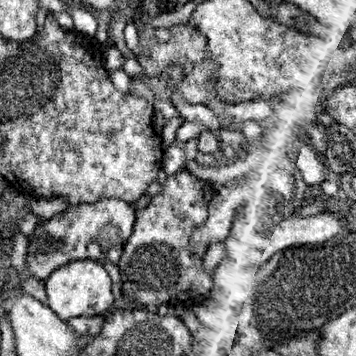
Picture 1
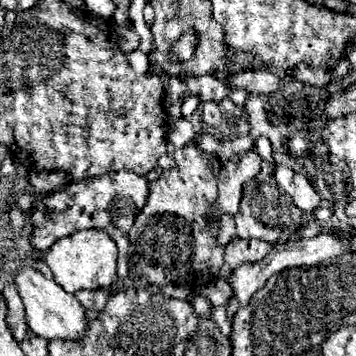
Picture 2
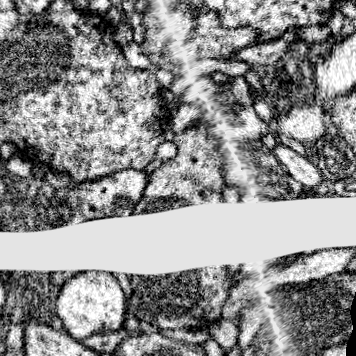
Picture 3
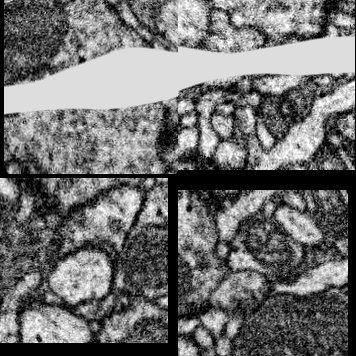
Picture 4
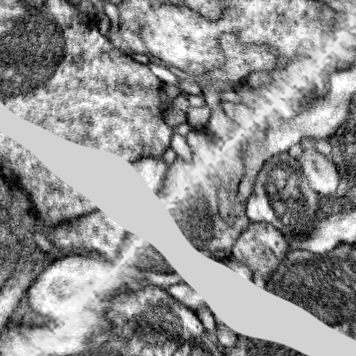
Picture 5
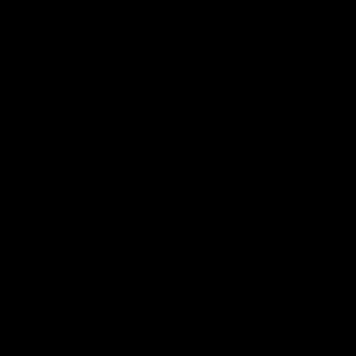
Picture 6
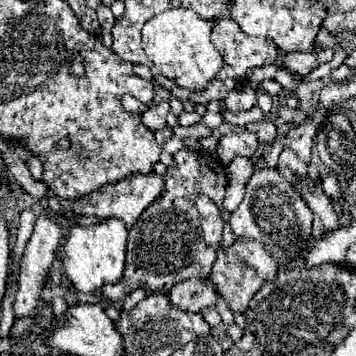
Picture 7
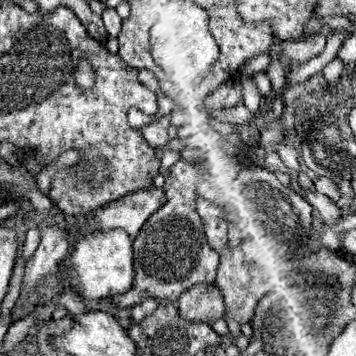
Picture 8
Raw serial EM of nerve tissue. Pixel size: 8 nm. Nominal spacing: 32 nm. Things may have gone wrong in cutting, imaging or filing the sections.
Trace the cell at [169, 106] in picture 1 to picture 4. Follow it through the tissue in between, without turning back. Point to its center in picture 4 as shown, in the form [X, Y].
[184, 106]

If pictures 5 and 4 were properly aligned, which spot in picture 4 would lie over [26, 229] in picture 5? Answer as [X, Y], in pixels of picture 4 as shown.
[38, 226]

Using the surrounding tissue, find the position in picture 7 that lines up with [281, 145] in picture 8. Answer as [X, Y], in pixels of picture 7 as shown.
[296, 136]

